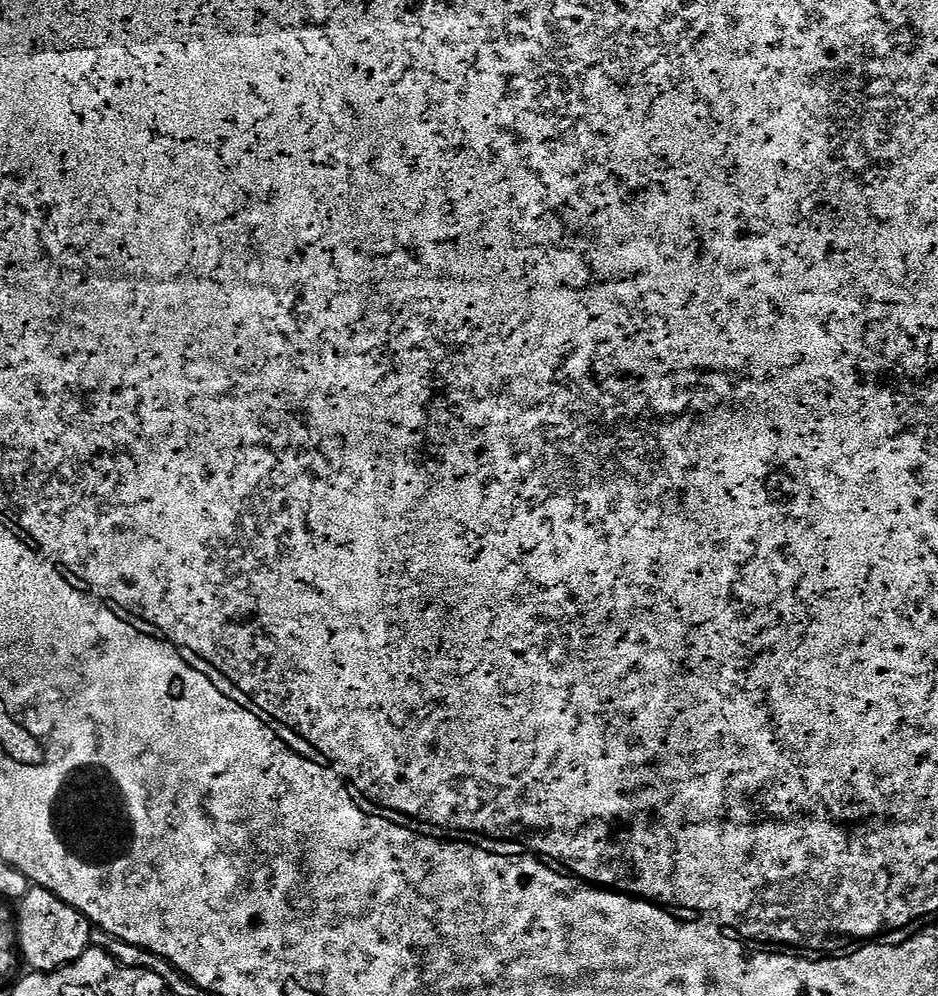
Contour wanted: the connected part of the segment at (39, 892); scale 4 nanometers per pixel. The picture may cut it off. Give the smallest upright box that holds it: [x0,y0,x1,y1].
[18,887,94,972]

